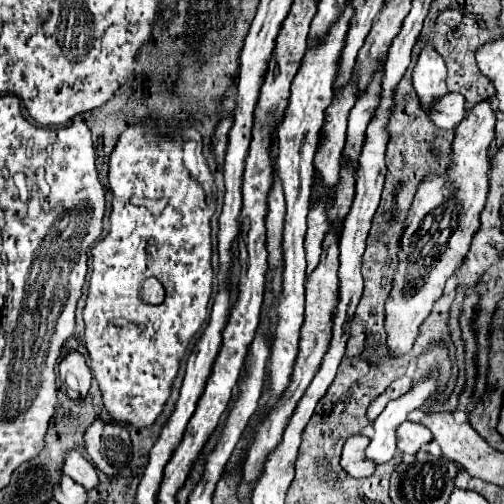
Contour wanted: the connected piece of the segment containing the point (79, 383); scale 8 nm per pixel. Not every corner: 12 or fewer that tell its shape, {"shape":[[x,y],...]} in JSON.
{"shape":[[79,351],[59,363],[65,393],[73,399],[89,393],[91,371]]}

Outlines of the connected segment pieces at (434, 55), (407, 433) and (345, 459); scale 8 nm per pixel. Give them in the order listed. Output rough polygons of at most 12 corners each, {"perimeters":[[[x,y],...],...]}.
{"perimeters":[[[423,47],[413,67],[413,89],[427,109],[447,93],[445,61]],[[403,421],[397,427],[397,447],[415,455],[431,441],[421,423]],[[369,439],[345,441],[341,467],[347,475],[367,477],[375,465],[365,459]]]}

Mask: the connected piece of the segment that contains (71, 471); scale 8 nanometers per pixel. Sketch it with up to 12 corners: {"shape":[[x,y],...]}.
{"shape":[[79,451],[63,459],[63,473],[91,491],[97,483],[95,467]]}

